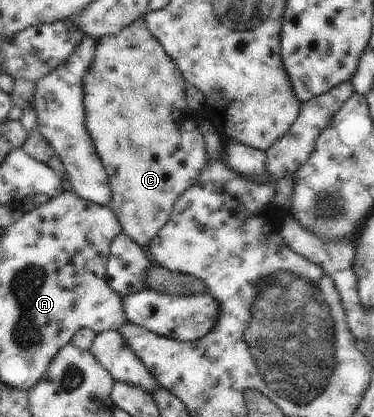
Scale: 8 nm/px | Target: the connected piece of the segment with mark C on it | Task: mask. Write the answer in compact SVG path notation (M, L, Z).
M139 17L117 35L98 38L97 55L83 81L83 105L85 128L109 177L110 209L121 223L122 234L147 250L149 243L169 222L177 199L193 185L209 159L199 125L195 123L195 117L189 117L194 113L185 100L189 84L175 61L148 31L143 19Z

